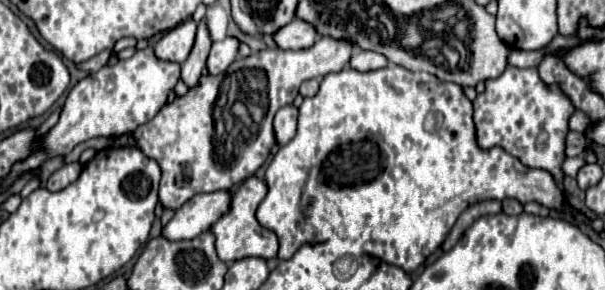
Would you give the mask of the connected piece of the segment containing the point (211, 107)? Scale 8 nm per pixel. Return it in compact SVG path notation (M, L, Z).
M323 36L315 42L315 46L307 50L263 50L255 52L247 58L237 58L223 74L219 76L201 76L199 86L191 88L185 96L175 98L171 104L165 104L159 114L139 126L139 130L133 132L137 146L147 158L157 160L161 166L163 178L159 186L159 200L165 208L177 210L187 200L191 200L195 194L201 192L217 192L217 190L233 190L239 186L239 182L247 180L255 174L255 170L267 160L271 154L271 148L275 144L275 132L273 132L273 116L281 106L293 104L301 82L309 78L323 78L331 72L339 72L349 66L351 52L355 48L353 40L337 40L331 36Z

